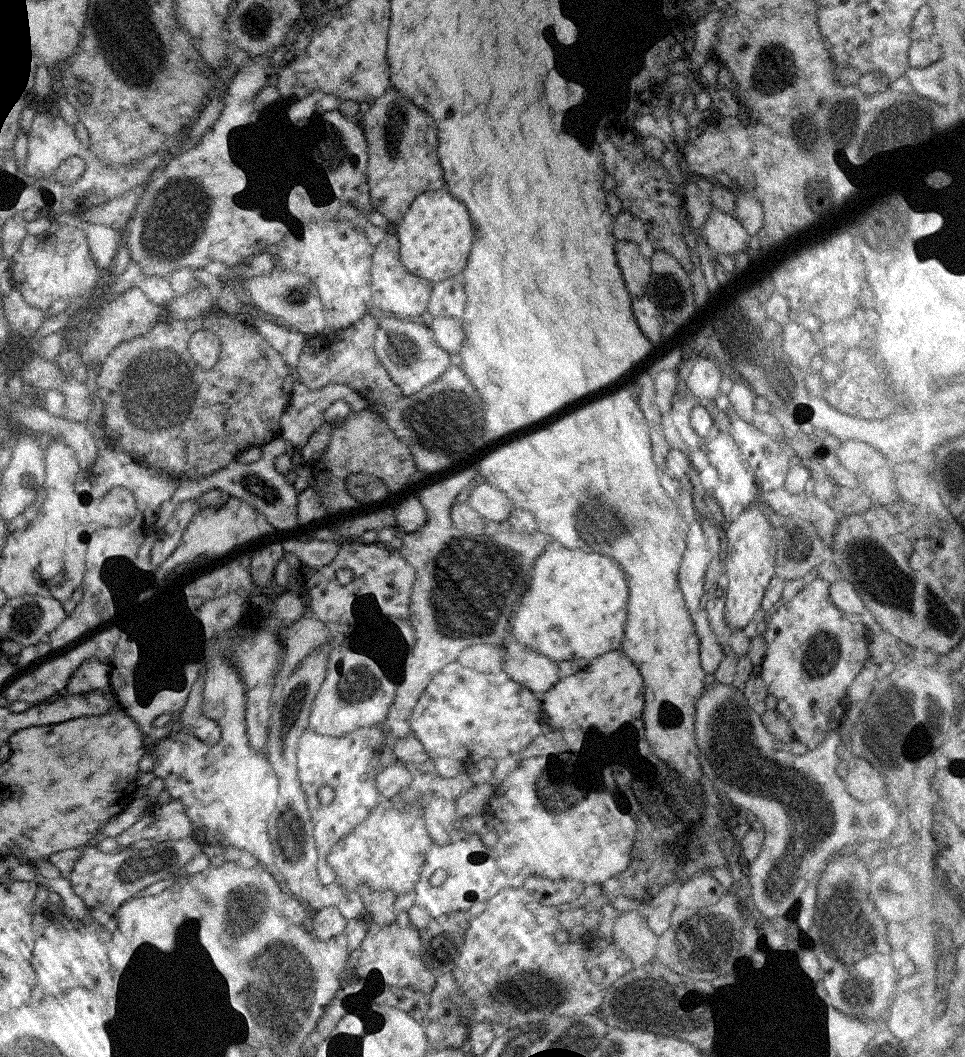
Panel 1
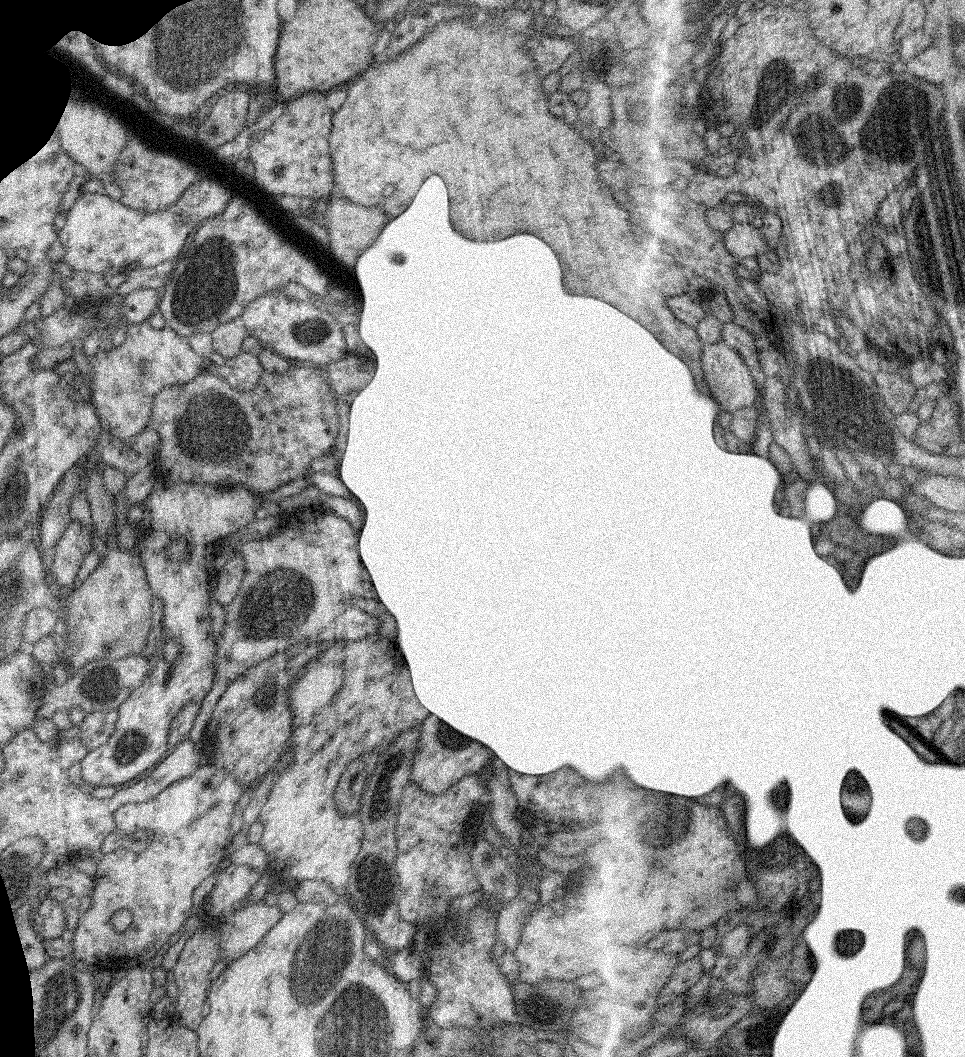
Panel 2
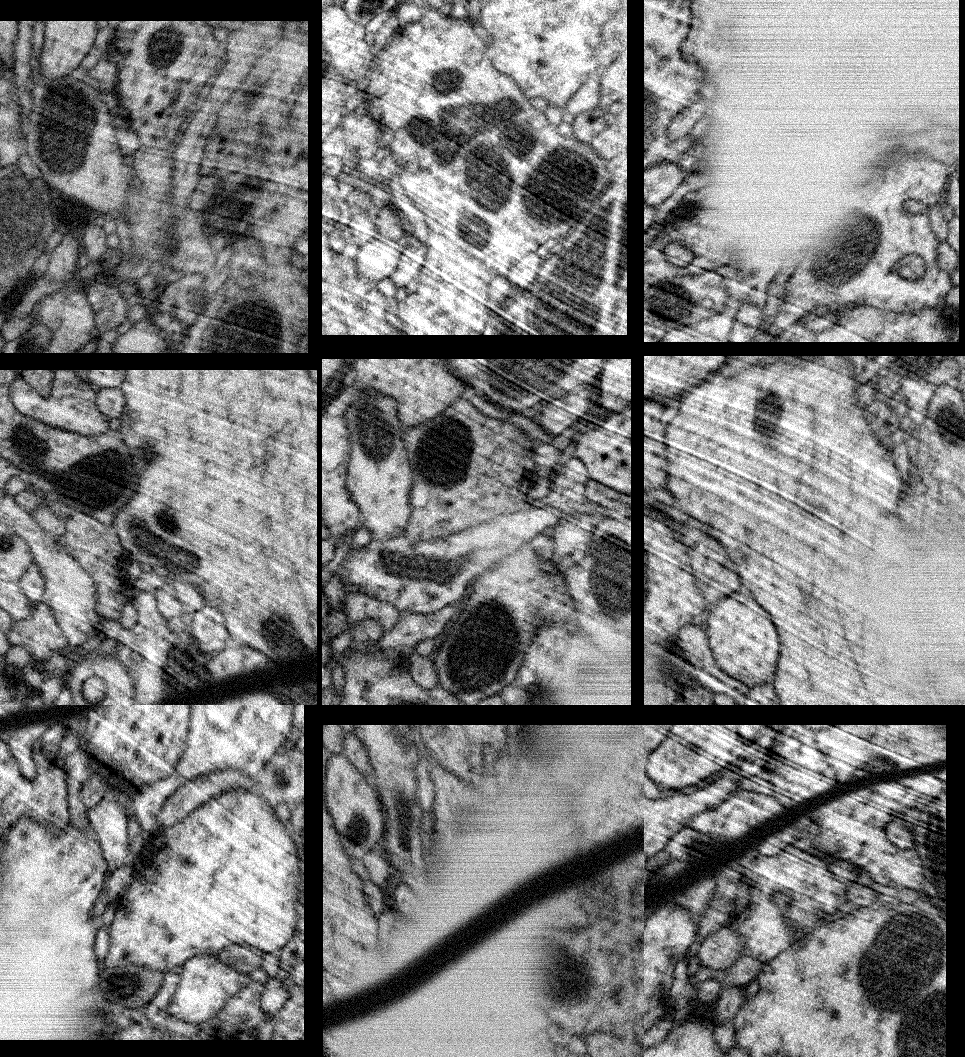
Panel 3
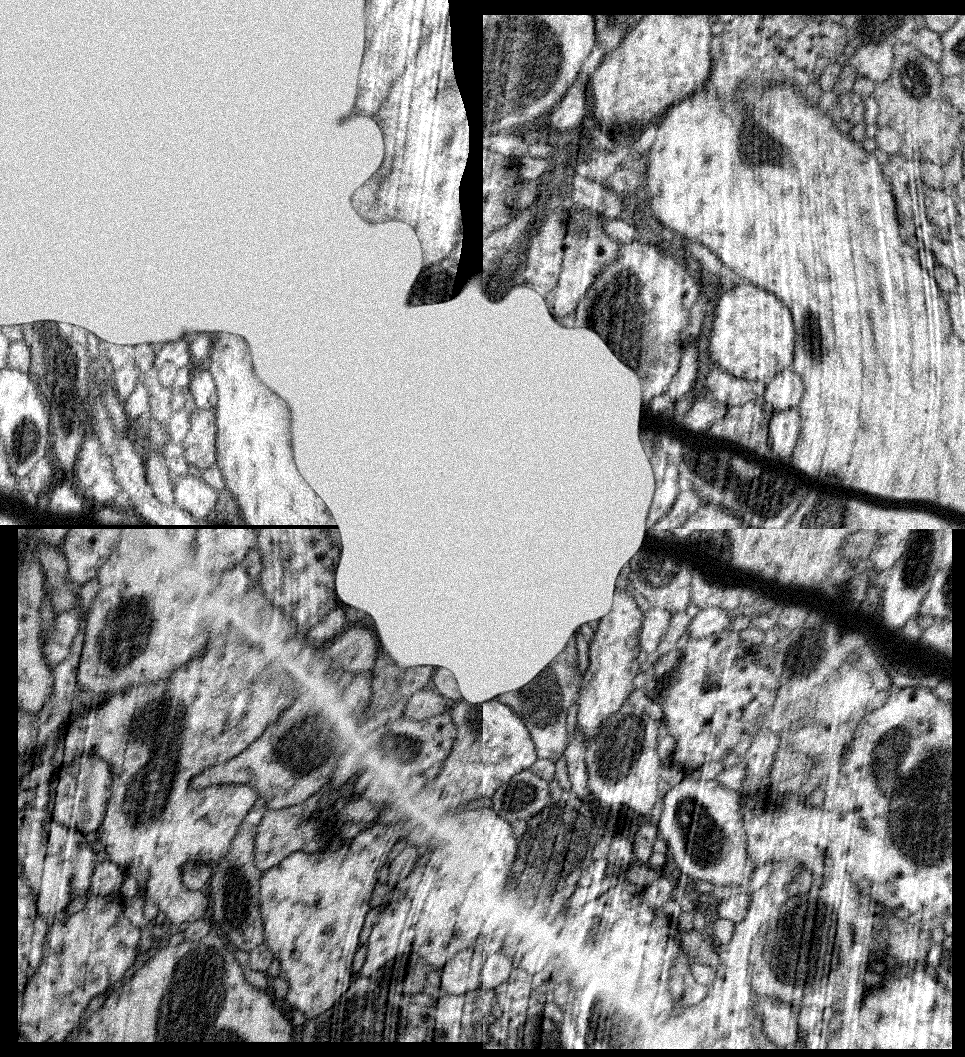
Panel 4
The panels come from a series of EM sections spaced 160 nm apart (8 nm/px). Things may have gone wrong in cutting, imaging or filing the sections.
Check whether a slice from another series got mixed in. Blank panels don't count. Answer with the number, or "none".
none

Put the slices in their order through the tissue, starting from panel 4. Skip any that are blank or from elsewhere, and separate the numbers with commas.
4, 3, 2, 1

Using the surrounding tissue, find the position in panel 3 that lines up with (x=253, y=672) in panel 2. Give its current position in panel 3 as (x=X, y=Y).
(x=806, y=318)

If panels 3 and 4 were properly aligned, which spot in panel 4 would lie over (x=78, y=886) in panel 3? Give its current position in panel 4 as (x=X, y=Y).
(x=345, y=901)

